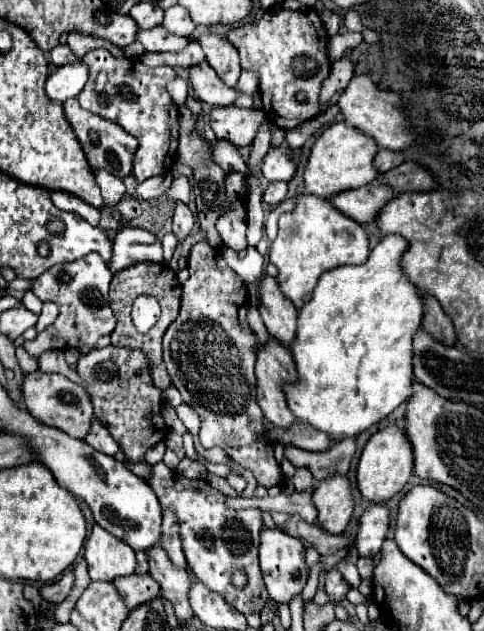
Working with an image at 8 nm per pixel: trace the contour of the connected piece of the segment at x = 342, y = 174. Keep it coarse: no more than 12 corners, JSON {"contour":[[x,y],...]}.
{"contour":[[347,123],[327,127],[305,165],[305,193],[369,185],[377,145]]}

